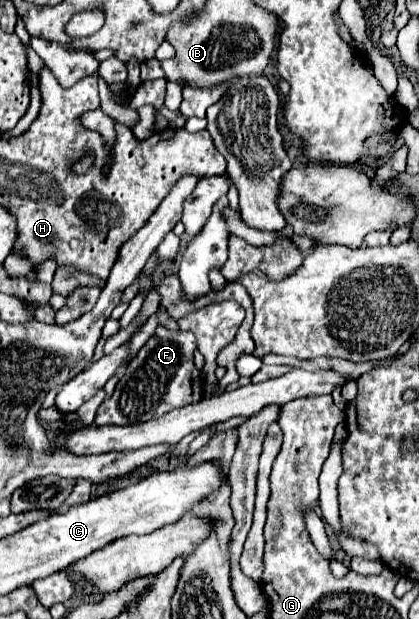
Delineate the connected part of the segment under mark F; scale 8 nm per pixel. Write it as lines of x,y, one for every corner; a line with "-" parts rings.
158,327
158,331
154,331
154,335
150,337
150,341
138,351
138,355
128,363
126,367
126,375
118,381
114,395
104,399
104,403
100,405
94,423
96,425
134,425
134,423
144,423
150,419
156,419
176,407
184,407
190,403
198,403
204,397
202,391
202,381
200,377
194,377
194,353
196,349
196,337
192,337
190,331
170,331
166,327

